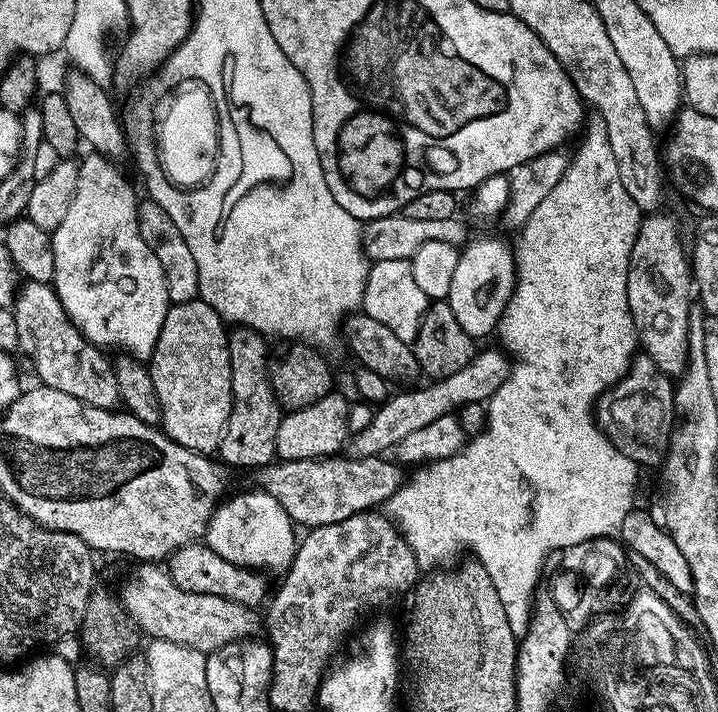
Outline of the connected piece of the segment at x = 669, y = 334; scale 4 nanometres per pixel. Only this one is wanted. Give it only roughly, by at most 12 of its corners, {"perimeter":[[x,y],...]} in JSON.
{"perimeter":[[672,216],[641,219],[626,298],[667,376],[688,363],[692,266]]}

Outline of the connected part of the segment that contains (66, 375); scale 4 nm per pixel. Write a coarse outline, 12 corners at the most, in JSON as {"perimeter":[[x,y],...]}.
{"perimeter":[[51,284],[14,297],[19,351],[40,384],[95,408],[121,403],[113,365]]}

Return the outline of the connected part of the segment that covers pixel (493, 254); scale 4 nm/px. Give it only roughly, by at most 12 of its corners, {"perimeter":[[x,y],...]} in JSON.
{"perimeter":[[509,241],[460,248],[447,301],[462,330],[497,331],[516,288]]}

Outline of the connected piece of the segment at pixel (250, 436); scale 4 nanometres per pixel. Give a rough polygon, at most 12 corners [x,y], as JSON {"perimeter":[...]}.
{"perimeter":[[228,334],[232,413],[218,456],[259,470],[277,459],[282,409],[268,344]]}

